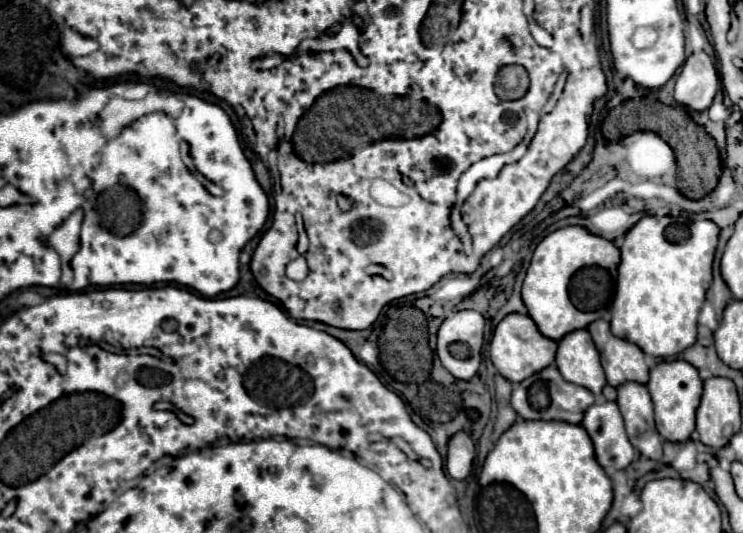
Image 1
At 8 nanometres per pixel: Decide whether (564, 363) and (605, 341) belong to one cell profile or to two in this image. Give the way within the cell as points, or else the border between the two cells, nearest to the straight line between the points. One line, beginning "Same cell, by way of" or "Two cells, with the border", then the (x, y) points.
Two cells, with the border (587, 329), (591, 335), (591, 340), (594, 340), (595, 348), (598, 350), (603, 372), (607, 375), (607, 384)

